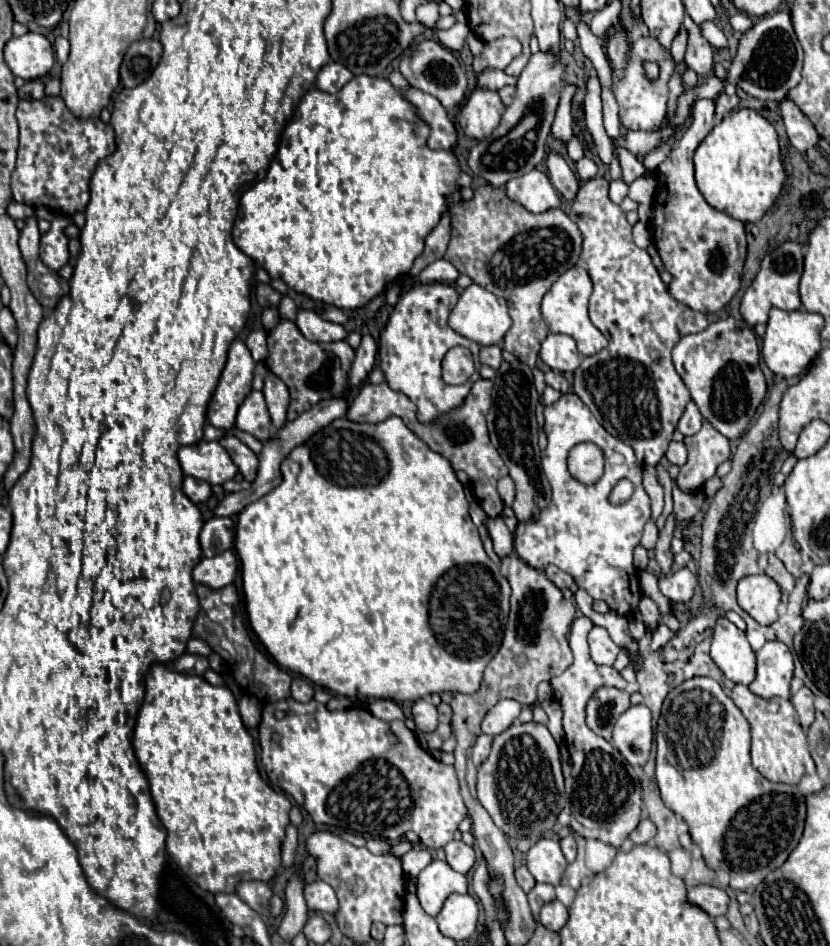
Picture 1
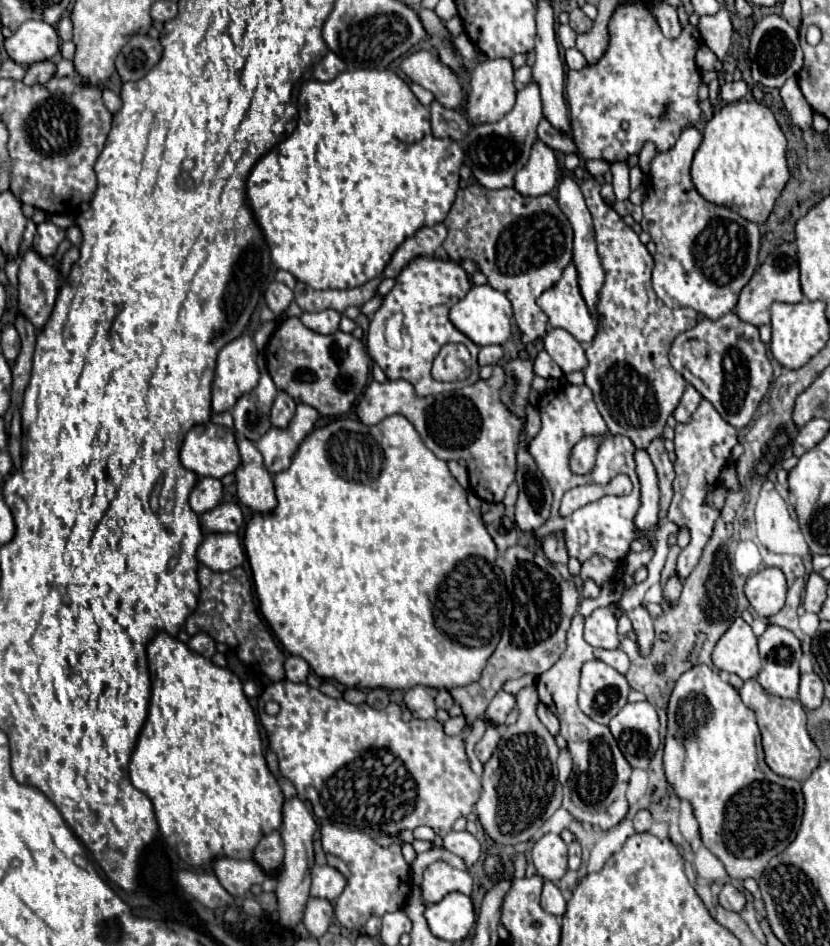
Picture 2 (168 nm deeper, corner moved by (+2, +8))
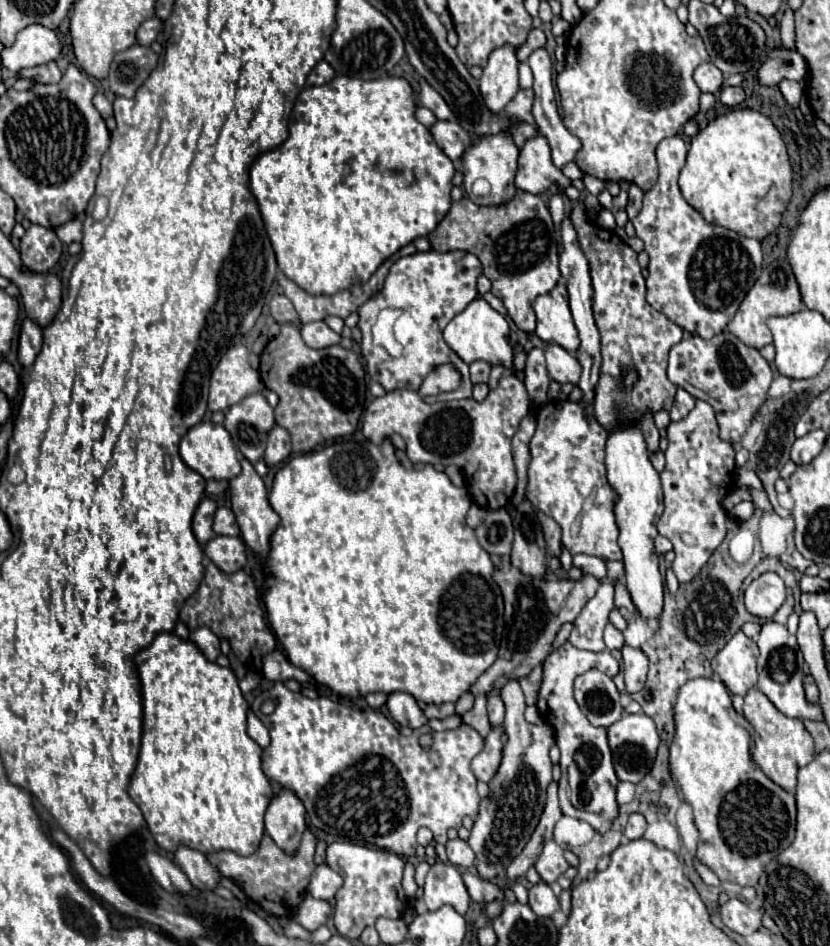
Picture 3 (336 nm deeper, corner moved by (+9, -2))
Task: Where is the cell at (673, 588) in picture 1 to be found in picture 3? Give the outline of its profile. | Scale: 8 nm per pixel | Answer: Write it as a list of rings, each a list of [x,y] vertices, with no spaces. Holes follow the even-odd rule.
[[[696,400],[694,410],[684,420],[670,422],[668,448],[664,454],[666,466],[660,472],[664,514],[658,520],[658,532],[674,544],[676,558],[672,562],[672,570],[678,582],[690,582],[728,532],[728,512],[722,508],[722,500],[726,492],[732,490],[736,452],[730,442],[718,438],[714,408],[704,400]]]

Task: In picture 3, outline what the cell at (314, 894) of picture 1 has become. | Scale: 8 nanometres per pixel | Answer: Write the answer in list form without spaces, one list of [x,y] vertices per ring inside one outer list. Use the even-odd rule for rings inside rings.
[[[320,864],[320,866],[316,866],[316,870],[312,874],[308,894],[330,902],[340,886],[342,886],[342,876],[336,874],[328,864]]]

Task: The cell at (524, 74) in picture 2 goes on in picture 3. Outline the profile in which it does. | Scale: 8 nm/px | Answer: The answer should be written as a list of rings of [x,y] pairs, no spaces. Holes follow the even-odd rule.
[[[518,90],[518,94],[508,102],[508,106],[504,108],[504,112],[510,118],[534,124],[532,104],[534,104],[534,90]]]

